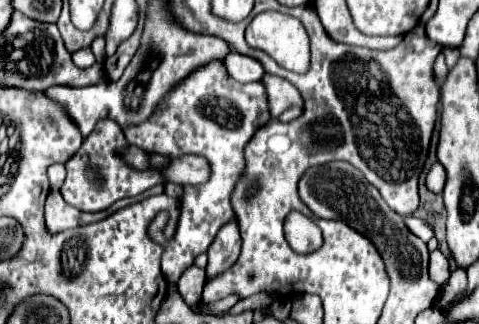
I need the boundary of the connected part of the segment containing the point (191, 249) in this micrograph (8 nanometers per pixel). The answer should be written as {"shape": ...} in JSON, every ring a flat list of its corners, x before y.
{"shape":[[212,60,176,82,172,92,158,102,156,112,152,112,142,124,124,128,126,140,146,152,170,154,172,158,200,154,206,156,212,166,212,178,206,182,206,192,198,192,198,200,194,200,194,214,182,214,176,236,162,244,162,268,170,284,178,282,182,272,194,264,194,258,208,250,216,232,234,218,230,196,246,168,244,148,256,130,266,126,270,120,272,116,264,84,238,84,226,72,224,60]]}

